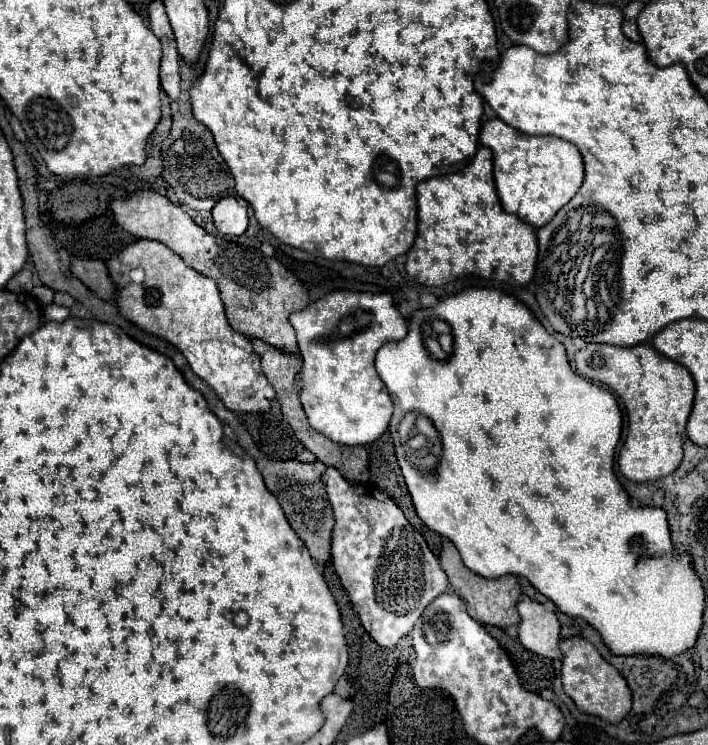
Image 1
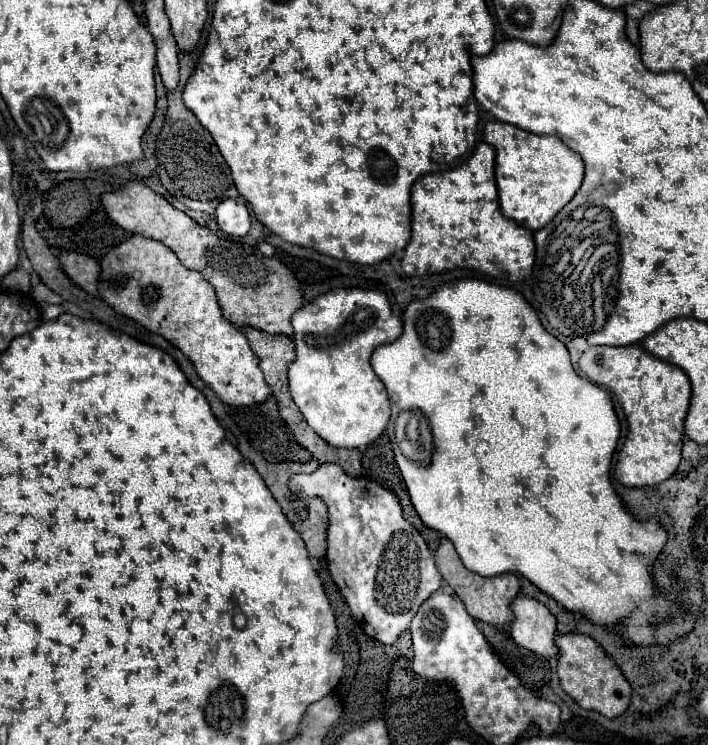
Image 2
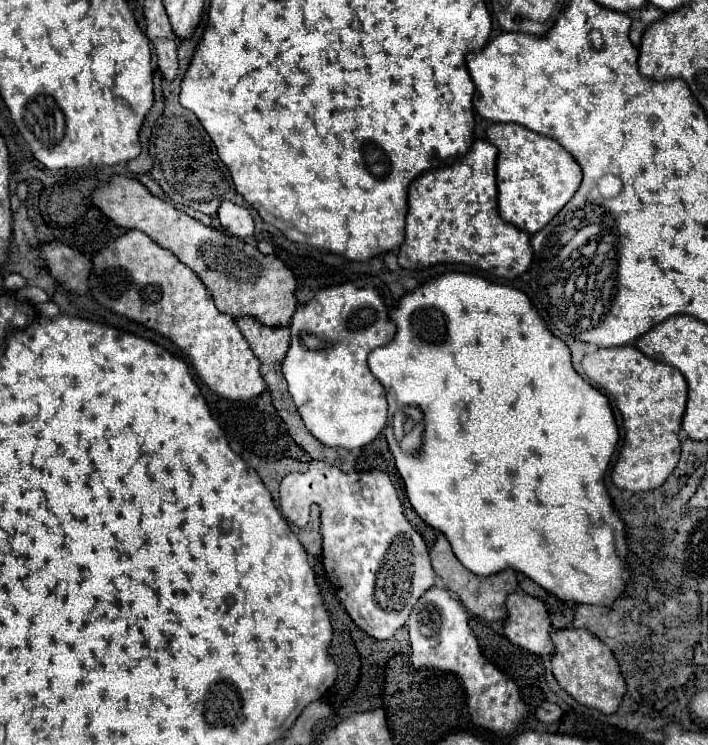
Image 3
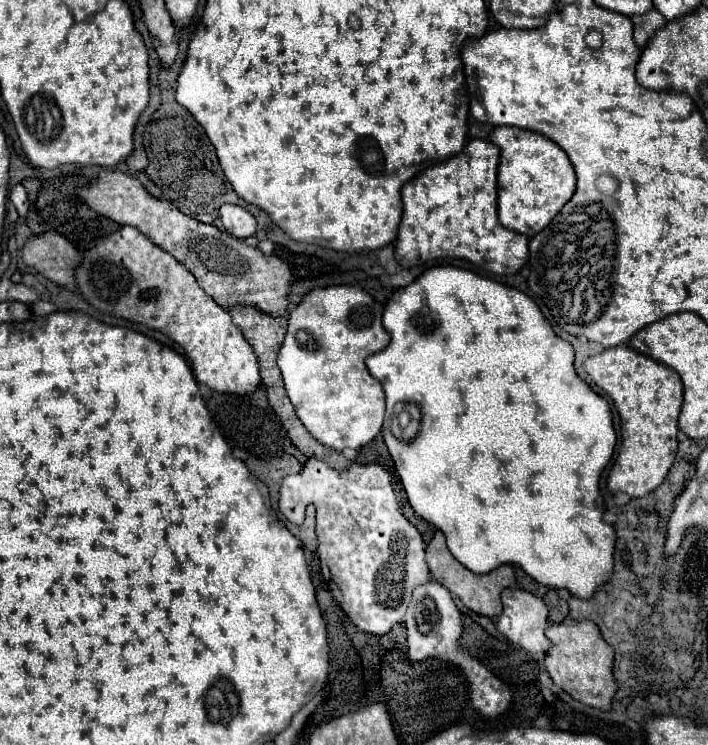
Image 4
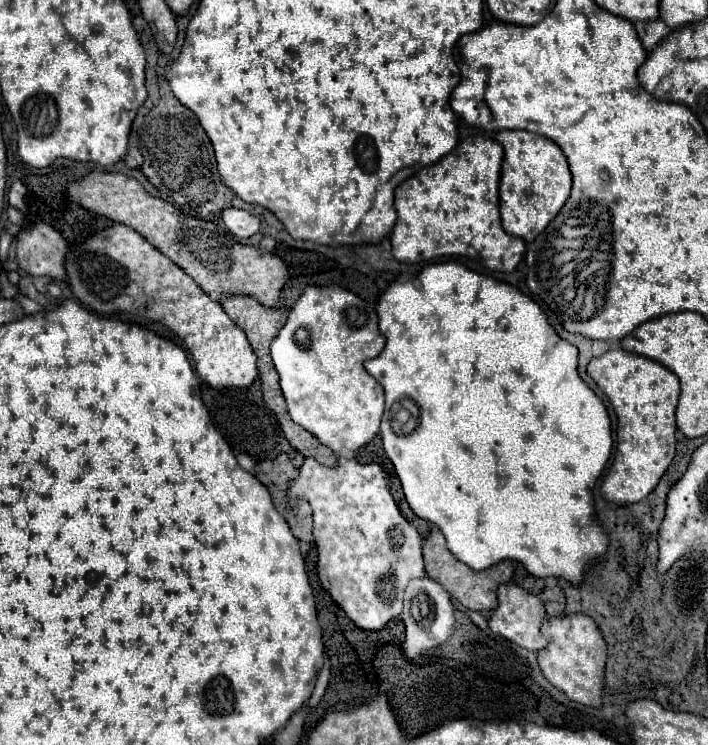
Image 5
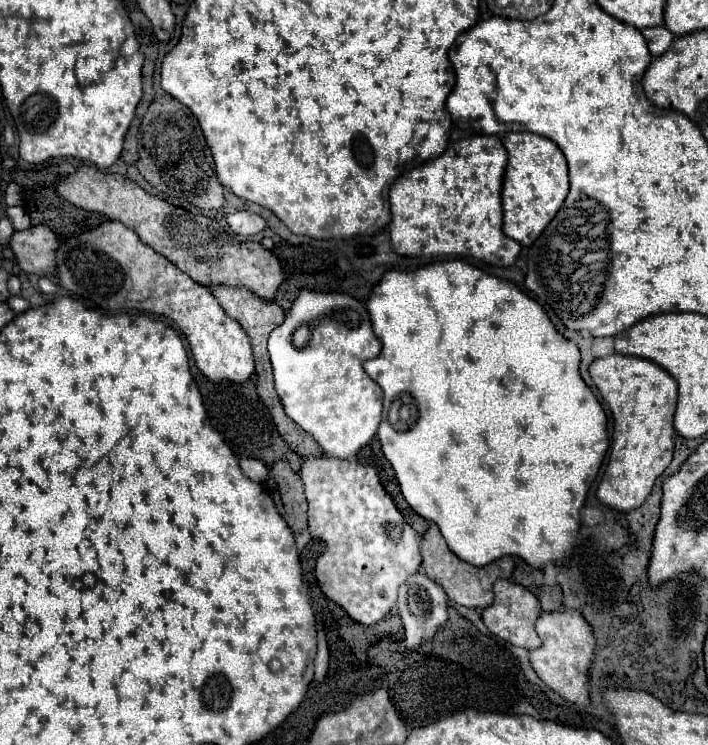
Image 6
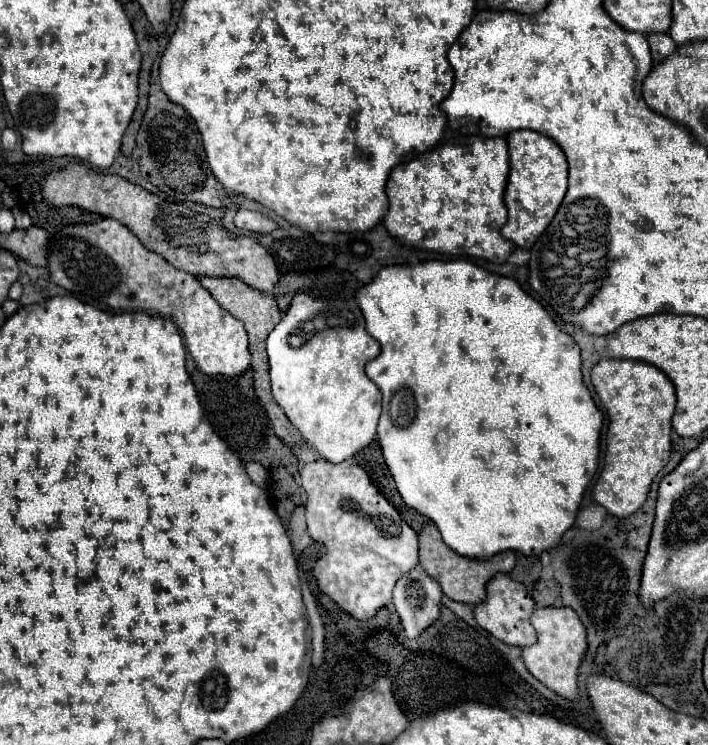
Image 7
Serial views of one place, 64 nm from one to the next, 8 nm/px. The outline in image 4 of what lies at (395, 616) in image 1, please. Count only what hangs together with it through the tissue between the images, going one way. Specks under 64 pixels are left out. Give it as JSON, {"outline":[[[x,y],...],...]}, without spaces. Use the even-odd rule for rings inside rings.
{"outline":[[[308,458],[308,462],[304,464],[304,470],[298,472],[298,474],[292,474],[292,476],[286,476],[280,484],[280,512],[286,516],[286,508],[292,508],[292,506],[306,506],[306,504],[314,504],[316,506],[316,534],[318,534],[318,558],[320,558],[320,570],[322,570],[322,576],[324,580],[328,582],[330,586],[330,592],[332,596],[338,600],[338,604],[342,606],[342,610],[348,614],[348,618],[364,632],[368,634],[374,634],[374,636],[382,636],[382,634],[388,634],[392,630],[394,624],[400,624],[406,616],[406,608],[408,608],[408,600],[412,596],[412,588],[424,584],[424,582],[430,582],[432,576],[430,576],[430,568],[426,564],[426,556],[424,556],[424,550],[426,550],[426,544],[420,536],[420,532],[404,518],[404,514],[400,512],[400,506],[396,502],[396,494],[392,490],[392,484],[390,484],[390,476],[388,472],[378,466],[378,464],[366,464],[366,466],[360,466],[360,464],[352,464],[348,470],[334,470],[330,468],[328,464],[324,464],[322,460],[318,458]]]}

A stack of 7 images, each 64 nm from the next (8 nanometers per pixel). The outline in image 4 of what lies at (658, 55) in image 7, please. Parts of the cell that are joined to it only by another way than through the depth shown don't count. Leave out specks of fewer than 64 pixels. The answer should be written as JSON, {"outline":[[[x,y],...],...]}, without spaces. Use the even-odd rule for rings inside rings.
{"outline":[[[656,10],[646,12],[644,16],[632,16],[630,20],[632,20],[632,24],[634,24],[634,42],[636,42],[640,48],[644,48],[646,42],[650,40],[650,36],[652,36],[658,28],[662,28],[662,26],[666,24],[664,16],[660,16],[660,12],[656,12]]]}

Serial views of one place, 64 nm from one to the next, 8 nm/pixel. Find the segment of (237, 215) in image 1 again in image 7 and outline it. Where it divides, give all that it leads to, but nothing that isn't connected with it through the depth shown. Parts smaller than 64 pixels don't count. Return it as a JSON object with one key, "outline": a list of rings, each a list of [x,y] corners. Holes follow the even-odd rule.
{"outline":[[[238,210],[234,216],[234,226],[240,230],[256,232],[256,234],[268,234],[278,228],[268,216],[260,212],[252,212],[252,210]]]}

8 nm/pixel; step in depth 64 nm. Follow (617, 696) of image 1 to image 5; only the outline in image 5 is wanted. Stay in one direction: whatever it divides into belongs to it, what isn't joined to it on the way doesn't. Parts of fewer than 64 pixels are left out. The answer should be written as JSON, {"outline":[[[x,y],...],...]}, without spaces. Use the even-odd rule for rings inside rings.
{"outline":[[[586,614],[548,618],[542,624],[542,636],[548,640],[548,646],[538,652],[538,664],[546,680],[562,690],[570,700],[600,708],[608,650],[596,622]]]}

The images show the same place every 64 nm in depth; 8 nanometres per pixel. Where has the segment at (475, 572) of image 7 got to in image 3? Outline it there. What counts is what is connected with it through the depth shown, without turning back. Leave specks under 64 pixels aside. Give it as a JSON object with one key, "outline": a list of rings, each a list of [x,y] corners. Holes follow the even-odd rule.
{"outline":[[[438,534],[438,540],[434,544],[434,548],[430,550],[430,558],[432,558],[432,566],[436,570],[436,574],[442,578],[444,586],[450,588],[454,594],[460,594],[458,598],[462,600],[462,604],[468,608],[468,612],[472,612],[474,616],[484,618],[486,622],[498,622],[498,620],[506,620],[508,610],[506,610],[506,596],[512,594],[518,588],[518,580],[514,580],[514,570],[502,570],[498,574],[492,576],[476,576],[470,570],[466,570],[460,560],[454,556],[448,540],[444,534]]]}

